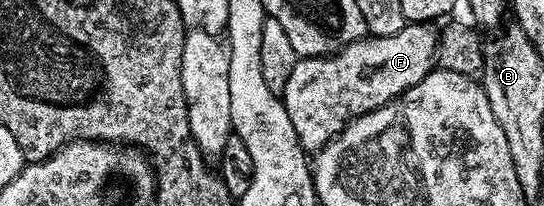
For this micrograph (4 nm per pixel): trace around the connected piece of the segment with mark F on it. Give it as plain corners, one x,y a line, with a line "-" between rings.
407,22
400,33
391,35
370,35
358,39
352,45
340,49
334,55
317,55
299,58
297,65
288,77
288,85
280,93
284,109
288,109
288,118
292,120
292,129
296,129
300,145
307,153
317,153
345,129
356,117
369,111
380,109
403,95
412,85
424,81
429,71
435,70
438,53
439,32
433,31
430,23

